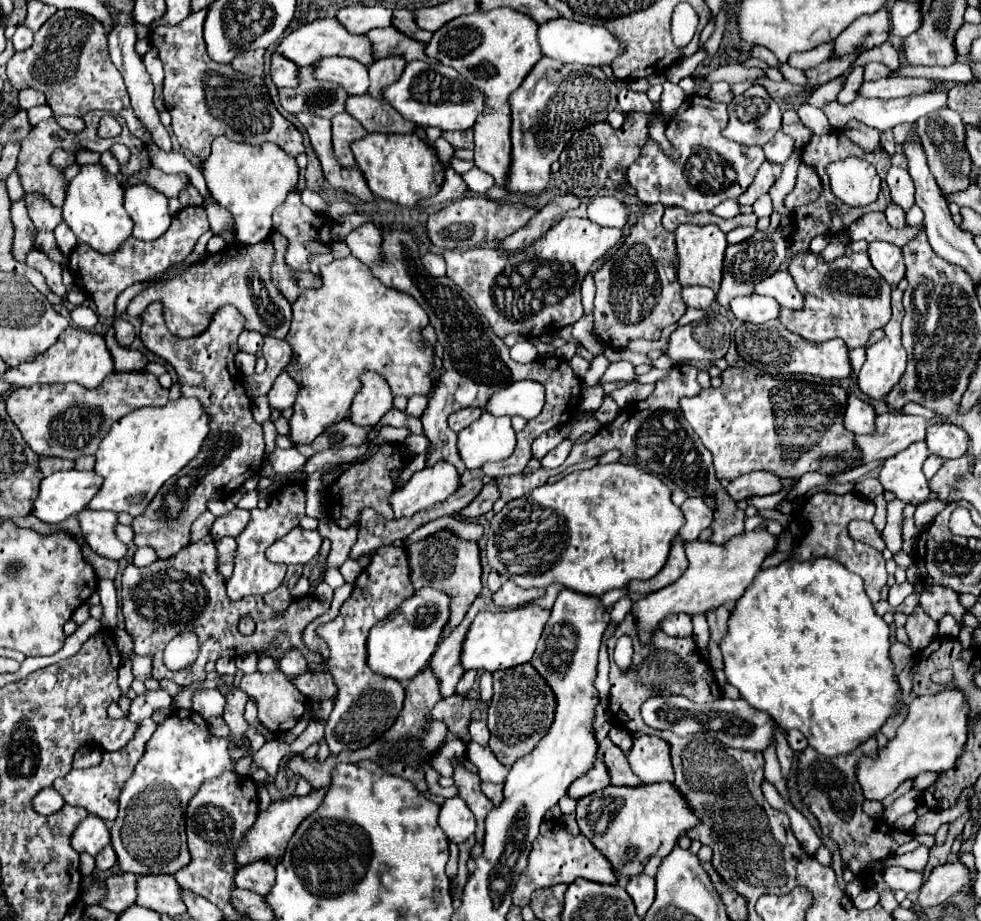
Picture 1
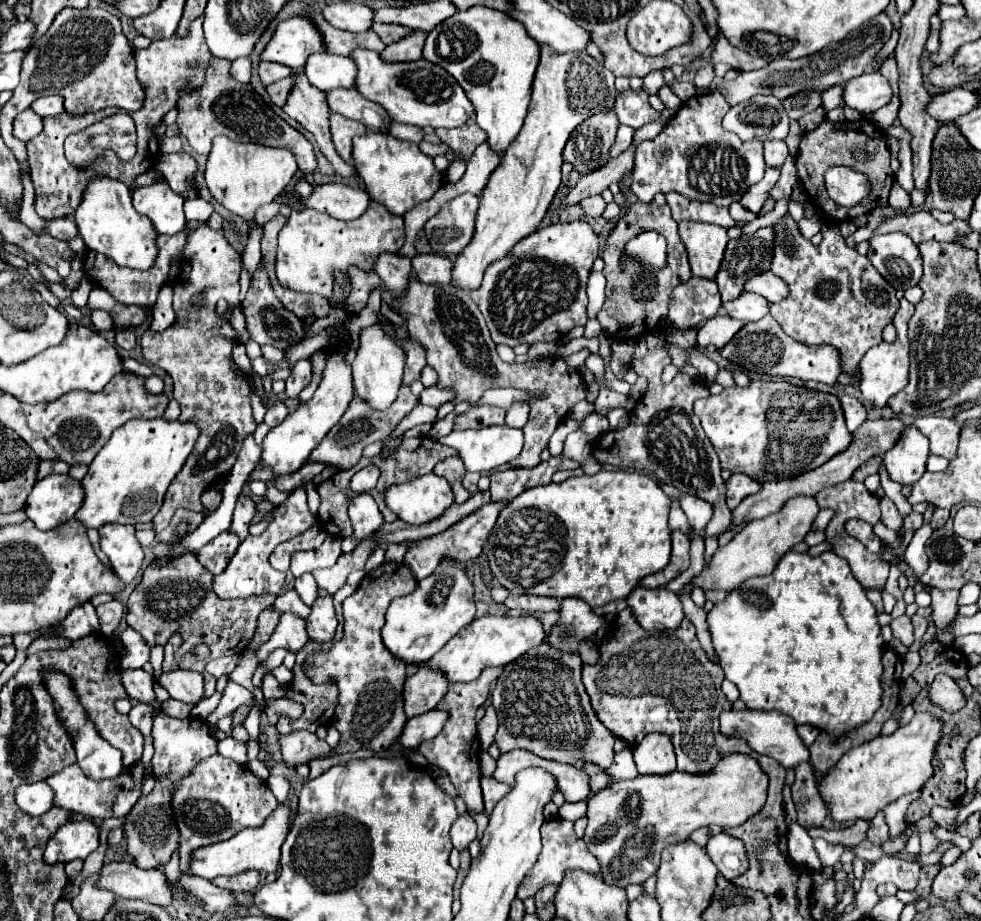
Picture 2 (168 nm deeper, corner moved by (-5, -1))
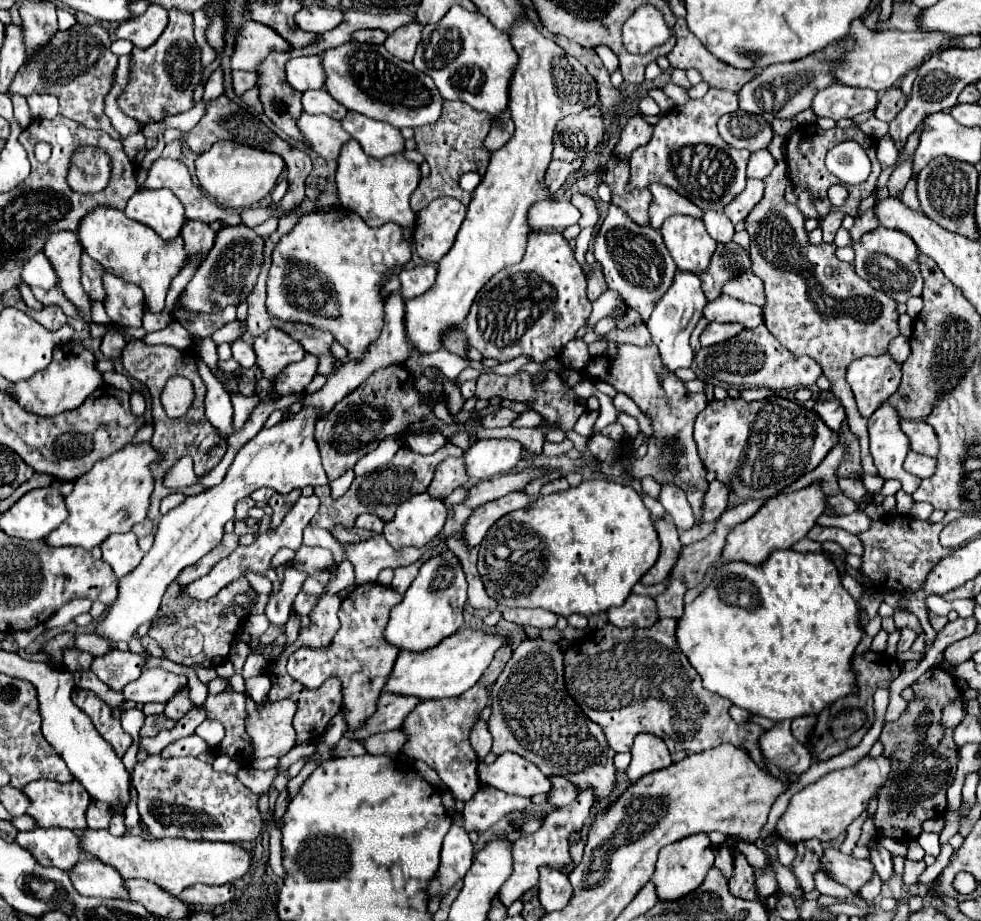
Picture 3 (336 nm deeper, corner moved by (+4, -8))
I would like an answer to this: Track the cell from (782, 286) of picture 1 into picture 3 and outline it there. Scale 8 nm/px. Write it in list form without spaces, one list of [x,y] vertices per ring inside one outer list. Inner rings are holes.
[[[743,272],[741,276],[735,276],[735,280],[729,280],[723,286],[723,294],[733,296],[741,302],[749,302],[749,304],[757,304],[763,306],[765,304],[765,292],[763,292],[763,282],[753,274],[753,272]]]

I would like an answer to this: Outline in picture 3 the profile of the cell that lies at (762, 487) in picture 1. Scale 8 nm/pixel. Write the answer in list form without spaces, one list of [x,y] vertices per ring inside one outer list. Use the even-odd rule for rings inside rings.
[[[713,480],[707,488],[707,494],[703,498],[703,522],[711,522],[717,520],[725,508],[727,508],[727,498],[729,498],[729,490],[723,482]]]

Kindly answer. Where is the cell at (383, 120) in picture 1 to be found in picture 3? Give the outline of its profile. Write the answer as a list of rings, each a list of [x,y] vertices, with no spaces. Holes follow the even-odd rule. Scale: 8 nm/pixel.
[[[323,88],[303,92],[301,102],[303,102],[303,110],[309,112],[309,114],[327,114],[327,116],[331,116],[335,120],[341,120],[347,114],[347,110],[341,104],[337,104],[329,96],[329,92],[323,90]]]

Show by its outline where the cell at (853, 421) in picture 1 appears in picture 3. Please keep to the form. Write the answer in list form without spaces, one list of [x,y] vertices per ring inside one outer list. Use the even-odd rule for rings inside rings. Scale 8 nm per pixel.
[[[829,400],[829,402],[819,402],[813,406],[815,414],[823,418],[823,422],[831,428],[831,430],[839,430],[839,426],[845,422],[845,410],[841,406],[839,400]]]

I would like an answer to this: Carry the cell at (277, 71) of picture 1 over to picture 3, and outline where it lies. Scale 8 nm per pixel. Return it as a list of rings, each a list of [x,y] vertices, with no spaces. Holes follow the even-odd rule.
[[[231,72],[233,78],[233,90],[237,96],[241,96],[245,90],[253,88],[257,84],[257,74],[255,72]]]

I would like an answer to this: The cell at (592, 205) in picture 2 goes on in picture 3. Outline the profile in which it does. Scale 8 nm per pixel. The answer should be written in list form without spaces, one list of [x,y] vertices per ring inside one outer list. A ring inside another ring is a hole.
[[[541,200],[535,202],[527,212],[527,222],[531,230],[563,230],[567,226],[577,224],[579,210],[565,200]]]

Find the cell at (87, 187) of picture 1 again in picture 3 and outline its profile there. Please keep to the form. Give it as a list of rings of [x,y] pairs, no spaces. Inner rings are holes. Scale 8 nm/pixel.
[[[99,208],[81,222],[77,236],[83,250],[107,272],[139,286],[147,294],[145,300],[149,304],[149,312],[161,312],[165,308],[165,294],[171,286],[171,280],[187,264],[181,234],[175,240],[159,240],[155,230],[127,218],[123,210]]]

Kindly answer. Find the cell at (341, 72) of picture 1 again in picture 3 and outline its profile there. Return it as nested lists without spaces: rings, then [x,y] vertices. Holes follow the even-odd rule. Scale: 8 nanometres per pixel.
[[[299,56],[291,58],[285,64],[287,82],[291,88],[305,92],[309,88],[323,88],[323,68],[321,68],[321,56]]]

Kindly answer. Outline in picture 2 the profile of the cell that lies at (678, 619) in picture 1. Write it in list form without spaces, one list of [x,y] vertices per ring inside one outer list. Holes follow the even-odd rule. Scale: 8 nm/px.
[[[636,587],[628,597],[628,607],[632,607],[638,623],[646,631],[678,629],[686,617],[678,595],[668,589]]]

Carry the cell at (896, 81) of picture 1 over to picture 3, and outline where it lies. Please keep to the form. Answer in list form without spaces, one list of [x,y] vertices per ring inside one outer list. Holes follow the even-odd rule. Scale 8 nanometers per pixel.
[[[833,84],[815,94],[811,110],[815,112],[815,116],[833,118],[837,122],[841,118],[855,118],[861,112],[871,112],[875,104],[877,104],[875,90]]]

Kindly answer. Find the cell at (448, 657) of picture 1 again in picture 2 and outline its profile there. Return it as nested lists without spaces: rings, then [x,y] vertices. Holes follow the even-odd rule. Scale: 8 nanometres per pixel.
[[[420,667],[418,671],[412,671],[404,683],[406,715],[414,717],[436,709],[438,701],[444,699],[448,685],[450,681],[444,681],[444,673],[440,673],[440,669]]]

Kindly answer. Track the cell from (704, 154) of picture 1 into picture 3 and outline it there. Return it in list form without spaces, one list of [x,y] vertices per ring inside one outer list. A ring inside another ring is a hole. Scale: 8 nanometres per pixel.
[[[711,88],[705,98],[687,100],[669,110],[655,126],[653,138],[631,154],[631,186],[647,188],[649,184],[659,182],[677,190],[701,210],[723,210],[739,192],[743,192],[747,180],[745,166],[749,152],[731,148],[717,132],[717,120],[737,108],[737,94]]]

